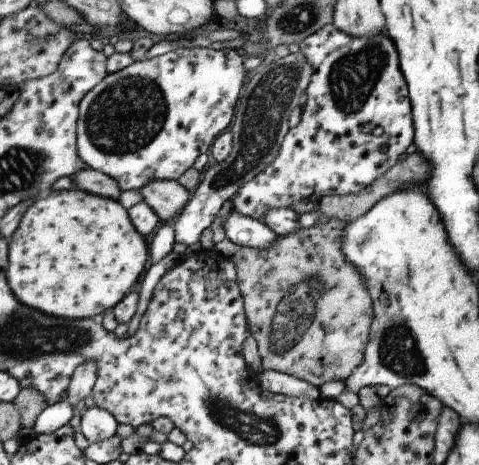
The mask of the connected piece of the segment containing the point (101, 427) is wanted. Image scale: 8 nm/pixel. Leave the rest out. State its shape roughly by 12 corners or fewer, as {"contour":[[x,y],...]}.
{"contour":[[92,407],[80,432],[90,443],[107,440],[119,424],[107,410]]}

